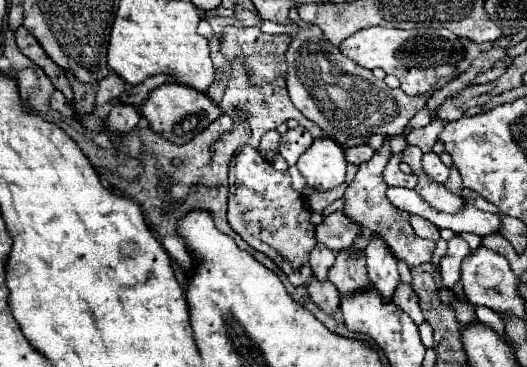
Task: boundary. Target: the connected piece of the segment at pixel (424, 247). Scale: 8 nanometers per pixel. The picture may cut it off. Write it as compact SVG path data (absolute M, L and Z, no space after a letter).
M384 137L384 145L374 153L374 157L366 163L360 165L354 181L348 185L346 193L344 193L344 207L342 207L342 213L360 225L362 233L354 239L352 247L350 249L356 249L356 251L364 251L368 241L372 237L380 237L388 249L392 251L392 255L398 259L398 261L404 261L408 267L418 267L422 263L428 263L432 259L432 253L436 249L436 243L432 239L420 239L416 237L416 233L412 231L408 219L410 215L400 211L400 209L394 209L394 205L390 205L390 201L386 201L386 183L382 179L382 171L384 167L388 165L392 157L392 151L390 151L390 137Z

